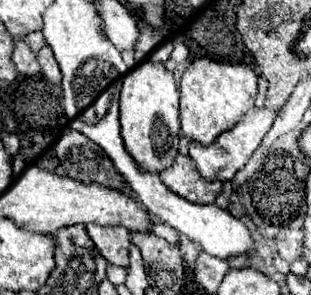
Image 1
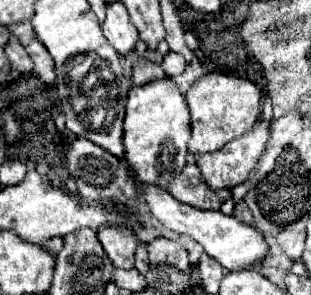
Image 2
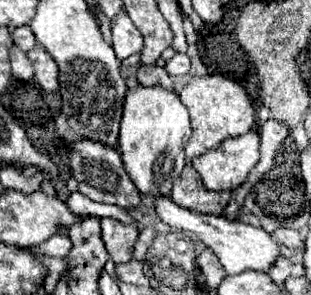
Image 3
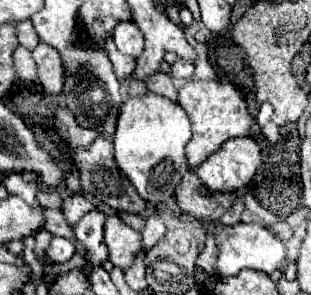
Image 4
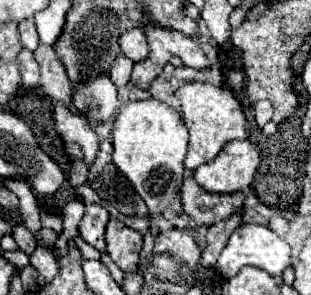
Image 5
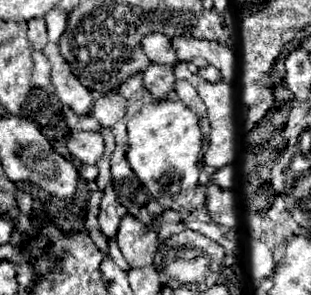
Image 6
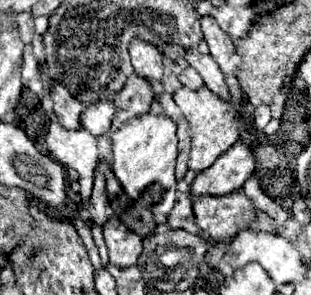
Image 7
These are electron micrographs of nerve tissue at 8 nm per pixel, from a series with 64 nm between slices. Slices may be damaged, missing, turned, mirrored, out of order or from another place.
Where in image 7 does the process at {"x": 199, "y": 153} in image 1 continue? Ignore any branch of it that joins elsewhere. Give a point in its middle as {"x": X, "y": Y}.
{"x": 227, "y": 174}

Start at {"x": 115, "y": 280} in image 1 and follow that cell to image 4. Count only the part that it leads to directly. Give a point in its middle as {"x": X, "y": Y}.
{"x": 136, "y": 277}

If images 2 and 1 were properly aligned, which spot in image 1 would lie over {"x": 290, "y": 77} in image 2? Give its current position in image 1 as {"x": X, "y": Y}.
{"x": 284, "y": 71}

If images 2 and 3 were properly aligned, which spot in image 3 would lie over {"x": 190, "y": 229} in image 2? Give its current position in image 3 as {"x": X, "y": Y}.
{"x": 190, "y": 229}

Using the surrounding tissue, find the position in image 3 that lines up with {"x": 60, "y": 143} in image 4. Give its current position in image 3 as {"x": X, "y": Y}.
{"x": 59, "y": 144}

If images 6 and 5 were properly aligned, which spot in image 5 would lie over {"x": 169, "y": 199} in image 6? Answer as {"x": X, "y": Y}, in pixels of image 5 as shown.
{"x": 157, "y": 200}

